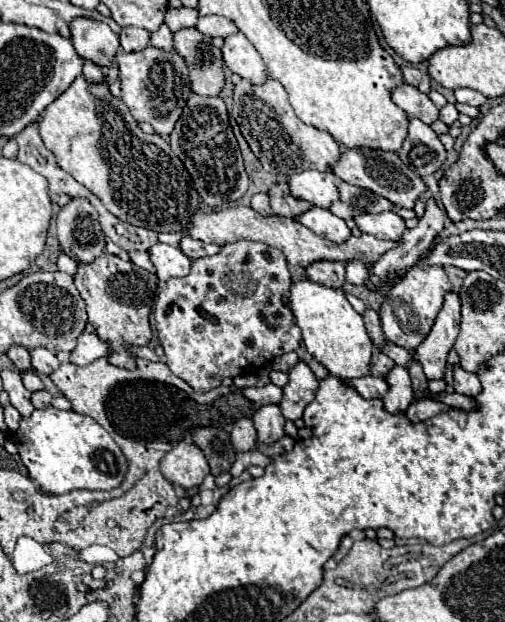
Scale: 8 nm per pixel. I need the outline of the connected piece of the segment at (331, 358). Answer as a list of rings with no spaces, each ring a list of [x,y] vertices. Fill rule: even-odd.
[[[301,280],[291,286],[289,302],[295,314],[295,322],[303,332],[303,344],[307,352],[317,358],[329,370],[331,376],[339,380],[351,380],[371,374],[369,364],[373,344],[365,330],[363,318],[347,302],[343,290],[333,290],[323,284]]]

